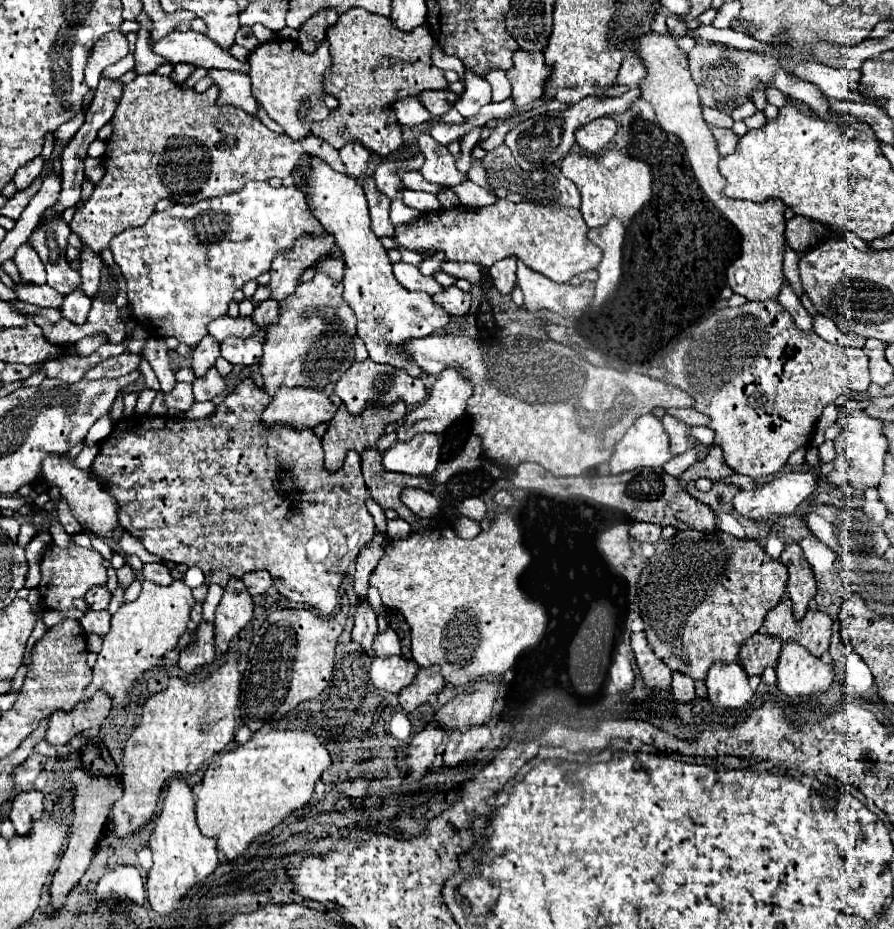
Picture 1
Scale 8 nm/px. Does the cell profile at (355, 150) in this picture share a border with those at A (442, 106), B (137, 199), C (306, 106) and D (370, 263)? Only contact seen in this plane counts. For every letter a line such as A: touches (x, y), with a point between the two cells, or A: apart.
A: apart
B: touches (341, 161)
C: apart
D: touches (349, 176)

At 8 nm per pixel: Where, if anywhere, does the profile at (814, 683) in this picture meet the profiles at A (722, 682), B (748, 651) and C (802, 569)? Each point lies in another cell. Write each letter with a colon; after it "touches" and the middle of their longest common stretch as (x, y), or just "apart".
A: apart
B: touches (779, 655)
C: apart

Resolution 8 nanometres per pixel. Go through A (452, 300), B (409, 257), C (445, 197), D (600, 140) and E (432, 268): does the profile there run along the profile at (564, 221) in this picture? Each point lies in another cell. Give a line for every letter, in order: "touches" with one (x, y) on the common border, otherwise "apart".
A: apart
B: touches (409, 250)
C: touches (450, 207)
D: apart
E: touches (437, 252)

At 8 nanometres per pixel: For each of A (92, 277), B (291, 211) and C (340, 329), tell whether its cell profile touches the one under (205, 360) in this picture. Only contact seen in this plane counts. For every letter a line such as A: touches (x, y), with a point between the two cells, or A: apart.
A: apart
B: touches (199, 342)
C: apart

